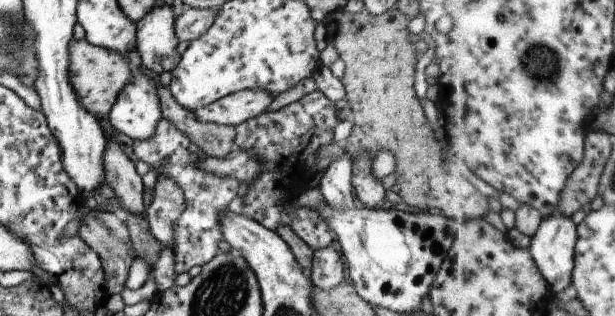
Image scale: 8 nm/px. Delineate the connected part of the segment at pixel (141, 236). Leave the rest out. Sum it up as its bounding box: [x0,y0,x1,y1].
[124,211,162,268]

